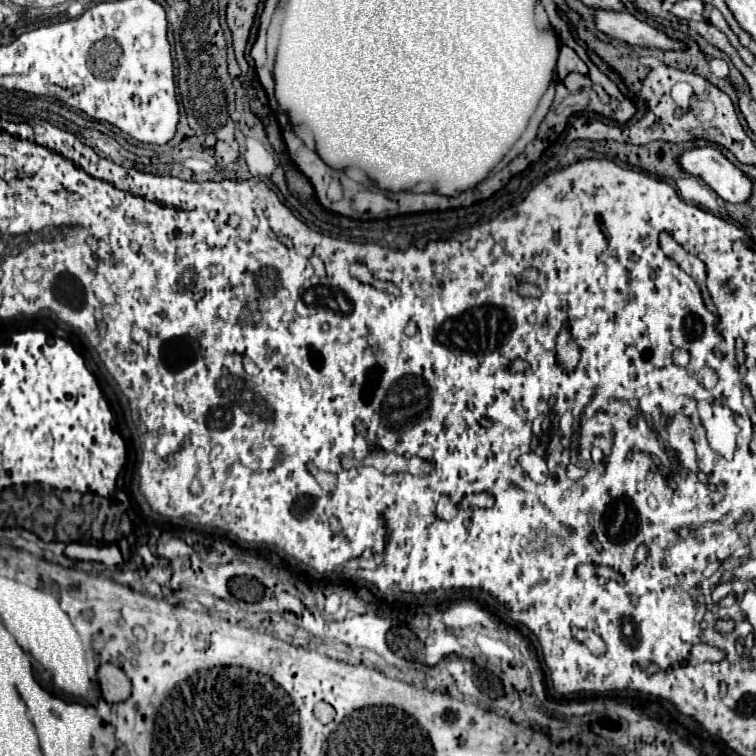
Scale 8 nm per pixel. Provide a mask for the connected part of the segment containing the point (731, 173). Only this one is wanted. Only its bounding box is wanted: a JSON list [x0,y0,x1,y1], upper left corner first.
[679,145,753,203]

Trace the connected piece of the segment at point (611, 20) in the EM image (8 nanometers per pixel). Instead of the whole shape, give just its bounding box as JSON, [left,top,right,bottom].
[595,11,687,51]

